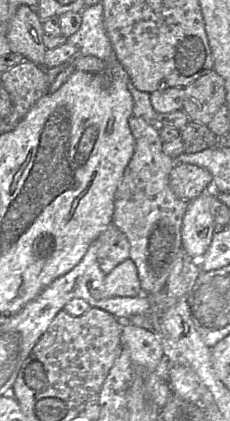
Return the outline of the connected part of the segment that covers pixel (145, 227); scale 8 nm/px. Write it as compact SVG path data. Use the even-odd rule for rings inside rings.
M134 114L129 118L128 123L135 139L135 151L115 192L112 223L126 235L130 244L129 257L136 265L143 294L150 295L166 287L173 263L183 248L181 229L188 202L178 198L171 189L170 172L175 160L163 151L159 128Z

